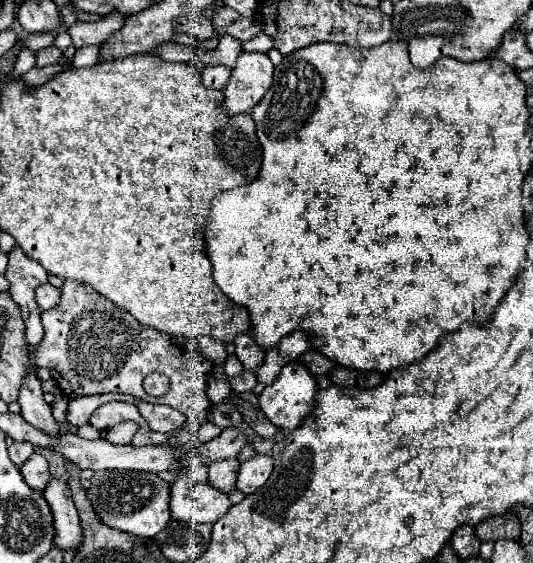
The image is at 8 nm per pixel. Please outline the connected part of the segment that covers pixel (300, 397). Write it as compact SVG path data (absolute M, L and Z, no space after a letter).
M290 361L290 363L284 365L282 373L278 375L278 379L270 387L266 387L262 391L260 407L262 407L264 415L274 425L278 425L280 429L296 429L314 411L314 397L316 397L316 393L318 393L316 377L300 361Z

